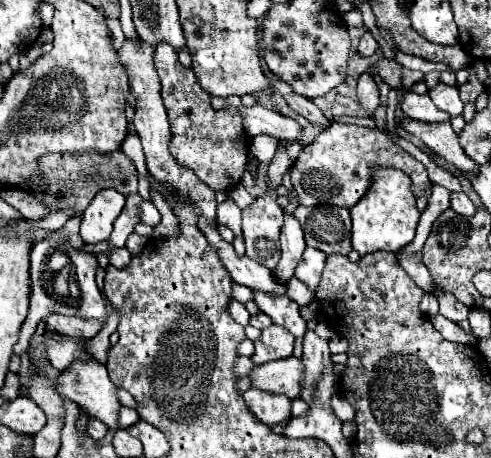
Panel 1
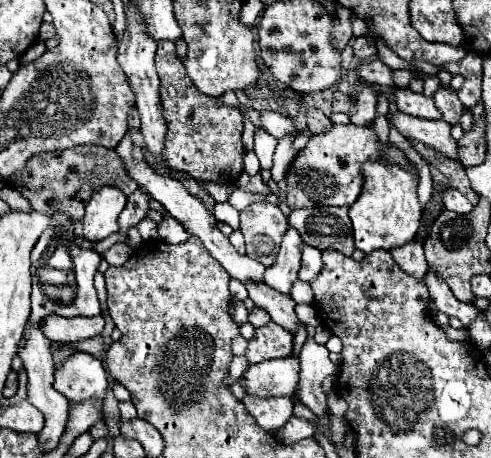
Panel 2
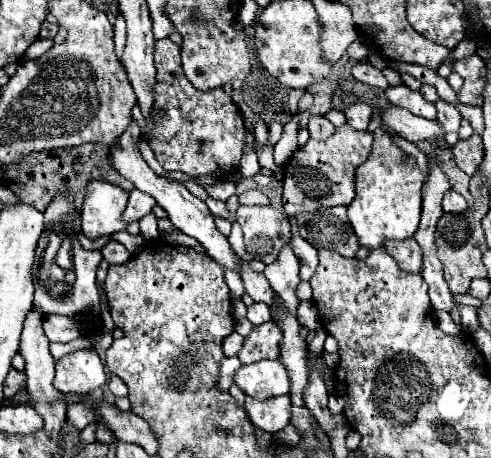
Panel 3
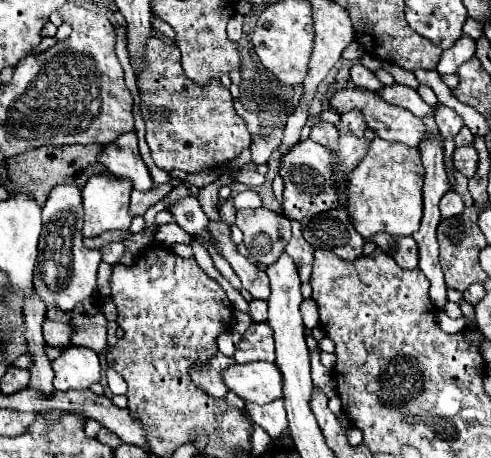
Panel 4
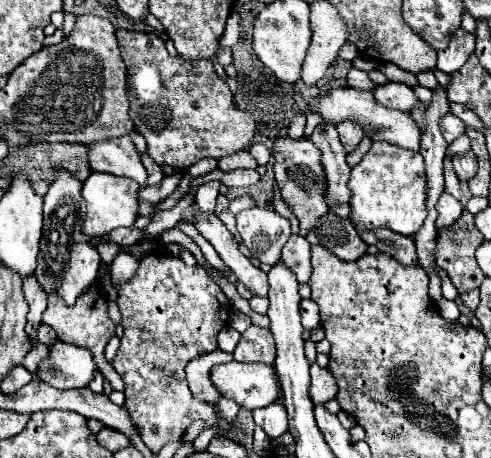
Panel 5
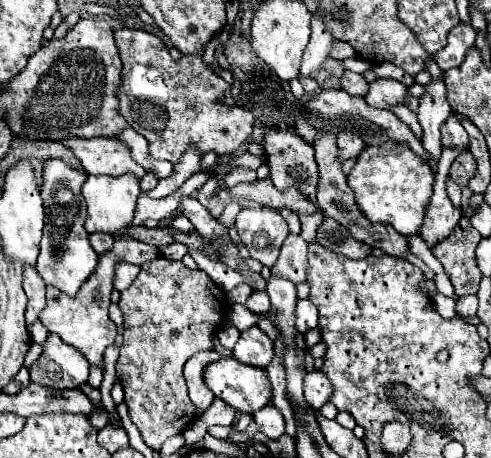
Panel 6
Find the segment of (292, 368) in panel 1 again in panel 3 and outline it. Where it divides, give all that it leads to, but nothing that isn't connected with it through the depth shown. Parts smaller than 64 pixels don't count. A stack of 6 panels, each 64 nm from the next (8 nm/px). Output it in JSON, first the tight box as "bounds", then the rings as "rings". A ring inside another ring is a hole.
{"bounds":[234,360,290,400],"rings":[[[260,360],[240,366],[234,374],[234,384],[254,400],[284,396],[290,390],[288,372],[280,360]]]}

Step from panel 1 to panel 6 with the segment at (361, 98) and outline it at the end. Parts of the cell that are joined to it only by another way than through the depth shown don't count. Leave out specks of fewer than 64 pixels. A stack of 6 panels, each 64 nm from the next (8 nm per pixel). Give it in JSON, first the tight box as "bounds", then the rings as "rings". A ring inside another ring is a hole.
{"bounds":[336,132,364,162],"rings":[[[342,132],[336,140],[336,146],[338,146],[338,158],[342,162],[346,162],[348,158],[356,158],[362,150],[364,150],[364,142],[360,140],[360,136],[356,134],[350,134],[350,132]]]}

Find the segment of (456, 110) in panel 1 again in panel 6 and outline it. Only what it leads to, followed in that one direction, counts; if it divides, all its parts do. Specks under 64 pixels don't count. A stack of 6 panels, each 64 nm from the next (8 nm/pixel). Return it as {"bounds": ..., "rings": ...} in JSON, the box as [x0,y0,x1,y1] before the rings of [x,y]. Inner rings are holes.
{"bounds":[442,116,468,150],"rings":[[[450,116],[444,124],[442,124],[442,144],[444,148],[462,148],[468,150],[468,134],[462,128],[462,124],[458,122],[456,116]]]}

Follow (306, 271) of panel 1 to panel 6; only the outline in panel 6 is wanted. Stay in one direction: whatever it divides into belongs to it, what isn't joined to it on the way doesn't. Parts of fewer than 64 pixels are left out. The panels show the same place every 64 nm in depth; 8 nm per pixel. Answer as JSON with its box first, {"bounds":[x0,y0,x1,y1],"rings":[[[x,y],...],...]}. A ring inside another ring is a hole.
{"bounds":[270,234,308,284],"rings":[[[288,234],[280,248],[280,256],[276,264],[270,268],[274,276],[284,276],[286,280],[292,280],[294,284],[300,284],[306,280],[306,250],[308,244],[302,240],[302,236]]]}

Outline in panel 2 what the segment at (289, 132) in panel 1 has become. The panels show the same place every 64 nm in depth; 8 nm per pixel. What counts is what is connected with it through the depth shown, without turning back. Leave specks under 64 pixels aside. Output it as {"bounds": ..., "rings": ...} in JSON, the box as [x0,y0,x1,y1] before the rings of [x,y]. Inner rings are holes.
{"bounds":[260,112,296,138],"rings":[[[262,112],[260,114],[260,120],[262,120],[262,126],[264,130],[274,136],[274,138],[284,138],[288,132],[296,132],[294,128],[294,122],[290,118],[284,118],[280,114],[274,114],[274,112]]]}

